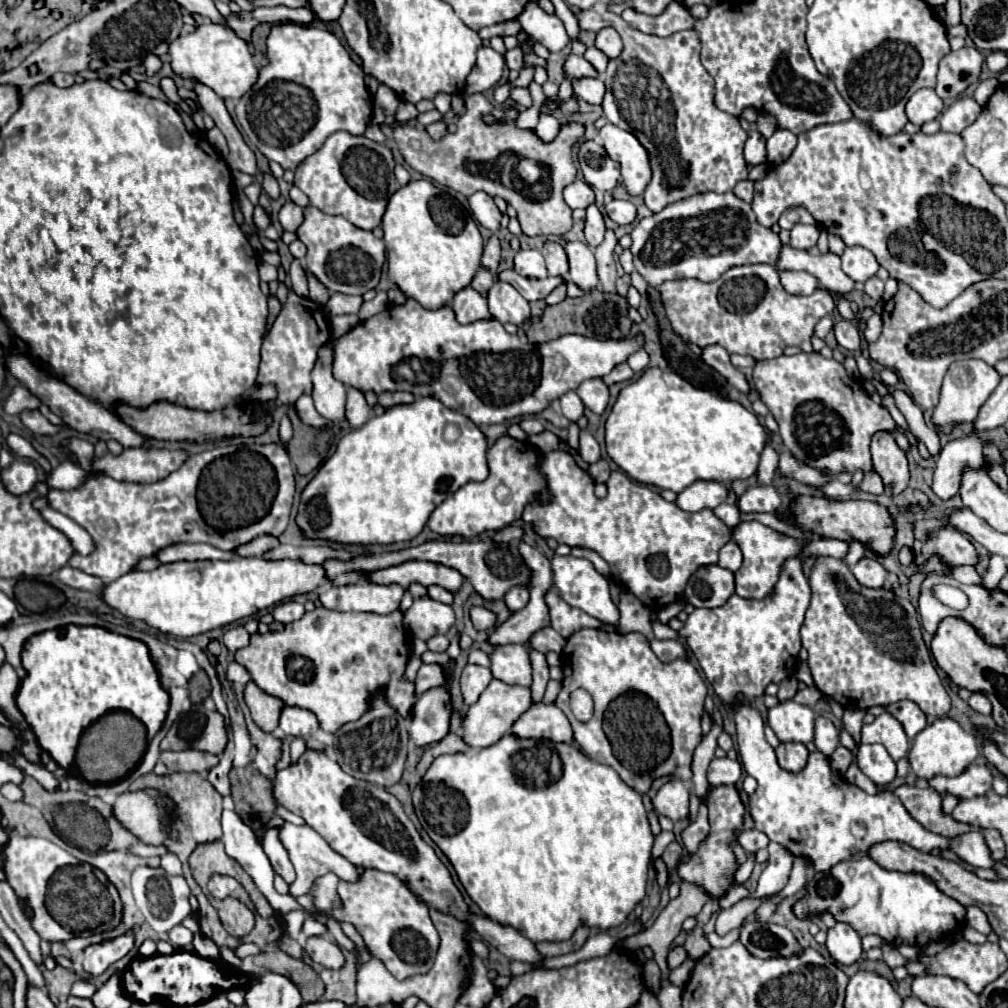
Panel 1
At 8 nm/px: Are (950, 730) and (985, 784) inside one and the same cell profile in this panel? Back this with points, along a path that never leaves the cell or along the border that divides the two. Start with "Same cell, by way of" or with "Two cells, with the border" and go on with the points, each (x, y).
Two cells, with the border (928, 780), (937, 775), (944, 775), (950, 778), (959, 776), (971, 763), (977, 761)

